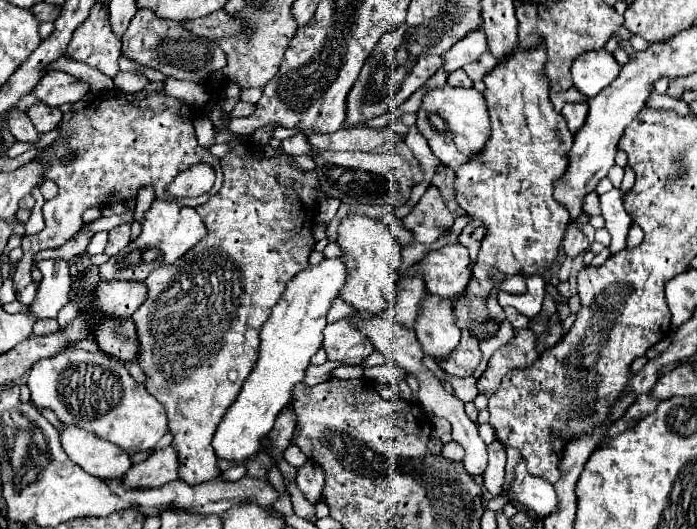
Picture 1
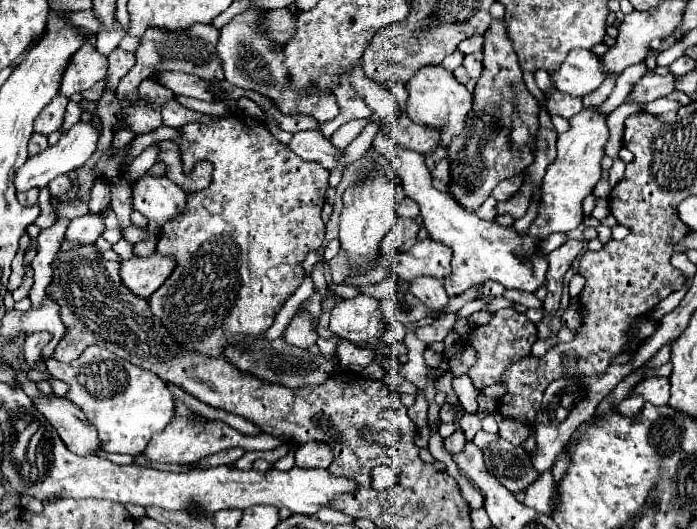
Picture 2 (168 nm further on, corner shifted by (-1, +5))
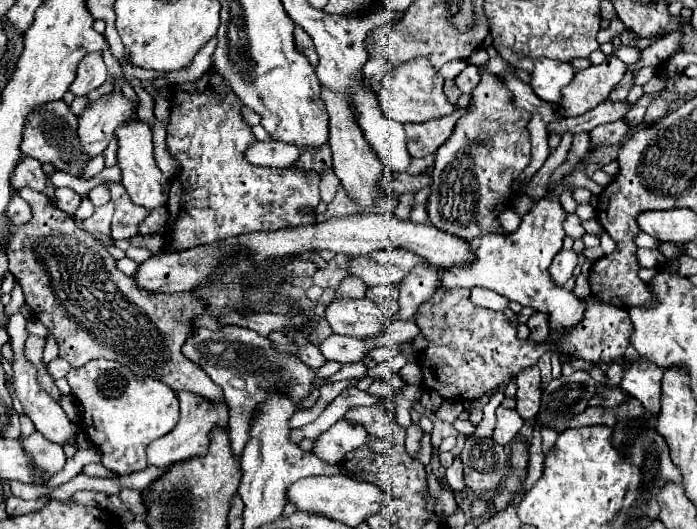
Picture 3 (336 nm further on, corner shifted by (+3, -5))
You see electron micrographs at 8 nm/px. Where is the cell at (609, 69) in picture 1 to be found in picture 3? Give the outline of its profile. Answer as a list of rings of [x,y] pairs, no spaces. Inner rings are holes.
[[[536,59],[534,71],[530,73],[532,91],[548,103],[556,103],[560,99],[560,91],[564,83],[570,83],[574,69],[570,63],[560,63],[554,59]]]

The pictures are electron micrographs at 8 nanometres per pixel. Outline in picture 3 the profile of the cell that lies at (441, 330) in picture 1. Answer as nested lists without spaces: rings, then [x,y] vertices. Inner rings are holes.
[[[416,265],[410,275],[400,281],[400,311],[398,319],[406,319],[406,313],[416,313],[418,303],[424,303],[432,297],[432,291],[438,287],[438,273],[430,265]]]

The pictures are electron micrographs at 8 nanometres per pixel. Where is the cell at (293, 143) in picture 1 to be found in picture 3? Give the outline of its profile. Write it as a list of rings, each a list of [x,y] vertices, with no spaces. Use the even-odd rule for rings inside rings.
[[[254,141],[246,149],[246,161],[252,165],[264,165],[264,167],[290,167],[300,157],[300,151],[296,147],[288,147],[286,143],[276,141]]]

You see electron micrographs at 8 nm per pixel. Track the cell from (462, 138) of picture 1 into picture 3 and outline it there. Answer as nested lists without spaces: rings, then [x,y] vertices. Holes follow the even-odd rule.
[[[426,57],[410,59],[406,63],[398,63],[388,67],[388,71],[382,77],[382,85],[378,89],[378,103],[382,113],[398,123],[420,123],[426,119],[436,119],[442,115],[450,115],[456,111],[454,105],[448,103],[444,91],[442,91],[444,79],[438,75],[438,71],[430,65]]]

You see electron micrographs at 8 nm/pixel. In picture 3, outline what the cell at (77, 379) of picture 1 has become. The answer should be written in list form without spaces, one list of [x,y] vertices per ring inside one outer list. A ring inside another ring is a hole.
[[[94,359],[66,375],[72,395],[82,407],[82,431],[98,447],[102,465],[116,475],[130,475],[148,467],[146,447],[174,429],[180,419],[176,393],[162,381],[142,377],[118,361]]]

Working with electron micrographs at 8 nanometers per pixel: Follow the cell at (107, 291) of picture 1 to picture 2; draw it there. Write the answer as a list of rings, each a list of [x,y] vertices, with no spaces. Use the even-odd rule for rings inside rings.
[[[158,253],[148,259],[132,257],[120,263],[122,285],[142,299],[148,299],[168,279],[168,273],[172,273],[172,259]]]

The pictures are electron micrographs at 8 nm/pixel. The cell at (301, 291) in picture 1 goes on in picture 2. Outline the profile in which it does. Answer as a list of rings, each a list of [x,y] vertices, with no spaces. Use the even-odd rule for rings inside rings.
[[[298,307],[298,311],[292,315],[290,323],[286,325],[282,337],[288,345],[298,347],[298,349],[310,349],[312,345],[316,345],[318,333],[316,333],[314,315],[310,311],[306,311],[304,307]]]

